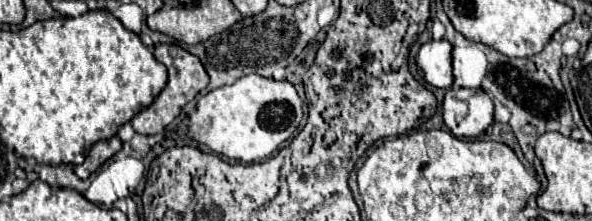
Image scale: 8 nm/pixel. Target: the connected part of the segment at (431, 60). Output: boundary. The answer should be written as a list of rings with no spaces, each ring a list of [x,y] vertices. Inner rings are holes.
[[[446,39],[428,41],[420,47],[416,55],[416,65],[424,73],[424,79],[440,89],[452,85],[452,45]]]

